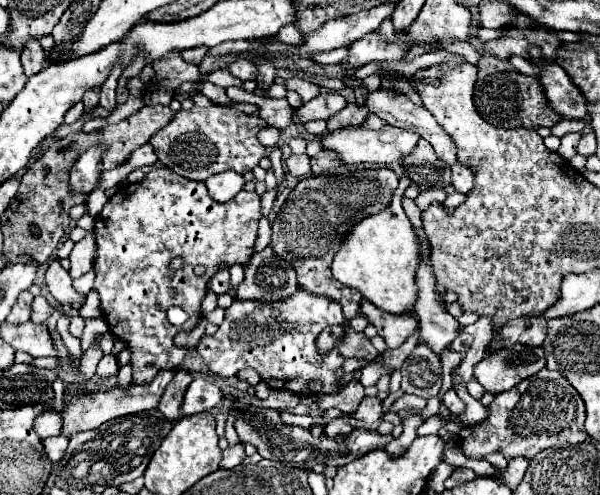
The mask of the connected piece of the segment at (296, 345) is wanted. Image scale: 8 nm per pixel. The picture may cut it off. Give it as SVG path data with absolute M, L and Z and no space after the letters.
M297 290L295 298L289 298L287 302L279 302L279 306L259 306L257 302L237 302L235 300L227 308L225 320L219 326L219 330L215 334L205 334L199 340L197 352L207 362L209 370L219 376L235 376L243 368L255 368L273 390L291 390L299 396L311 396L311 394L321 394L321 392L331 394L331 392L339 392L337 378L343 374L341 366L345 358L353 356L353 358L375 360L379 356L379 352L371 346L369 338L363 332L353 332L351 326L347 326L345 336L337 340L337 346L333 350L329 350L327 354L321 354L317 350L317 336L321 334L323 328L331 324L339 324L339 322L343 322L343 312L335 300L325 298L325 296L307 294L305 290Z

